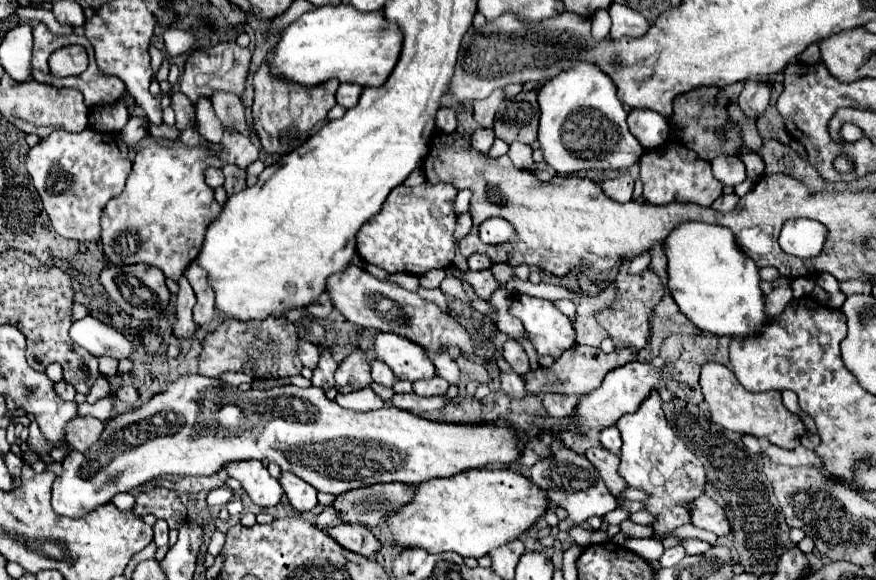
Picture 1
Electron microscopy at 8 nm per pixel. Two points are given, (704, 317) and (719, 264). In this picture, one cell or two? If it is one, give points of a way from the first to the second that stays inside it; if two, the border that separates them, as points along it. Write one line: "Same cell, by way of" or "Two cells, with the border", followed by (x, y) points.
Same cell, by way of (718, 291)

